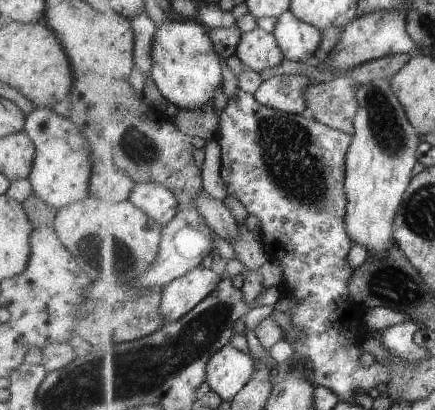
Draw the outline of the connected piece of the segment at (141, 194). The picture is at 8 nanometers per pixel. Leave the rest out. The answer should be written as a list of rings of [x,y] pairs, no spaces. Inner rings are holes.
[[[137,183],[129,198],[161,226],[171,222],[182,208],[177,199],[171,190],[155,183]]]

